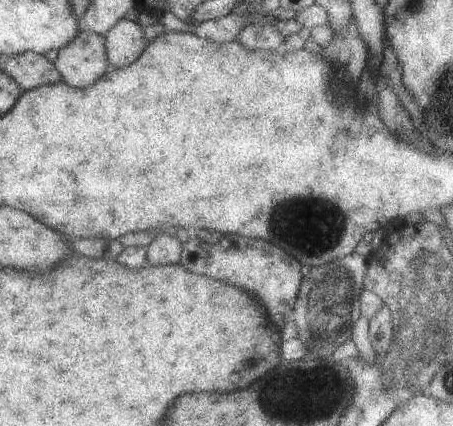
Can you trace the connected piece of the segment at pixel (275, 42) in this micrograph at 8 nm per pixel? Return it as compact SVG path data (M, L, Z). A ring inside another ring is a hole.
M268 19L265 24L263 22L242 27L235 40L249 51L278 51L283 44L283 39Z

